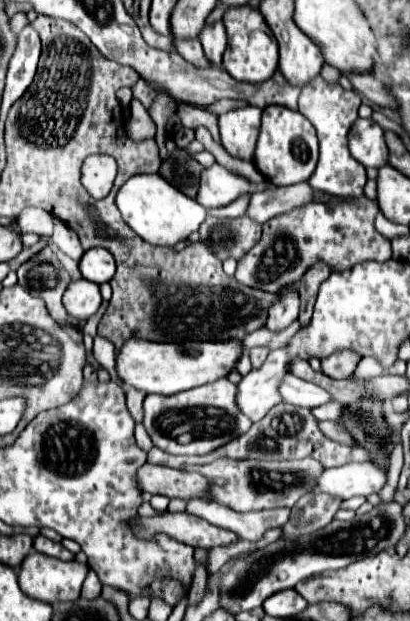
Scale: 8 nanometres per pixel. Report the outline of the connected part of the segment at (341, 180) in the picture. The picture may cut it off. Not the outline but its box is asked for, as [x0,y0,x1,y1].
[298,75,366,197]

